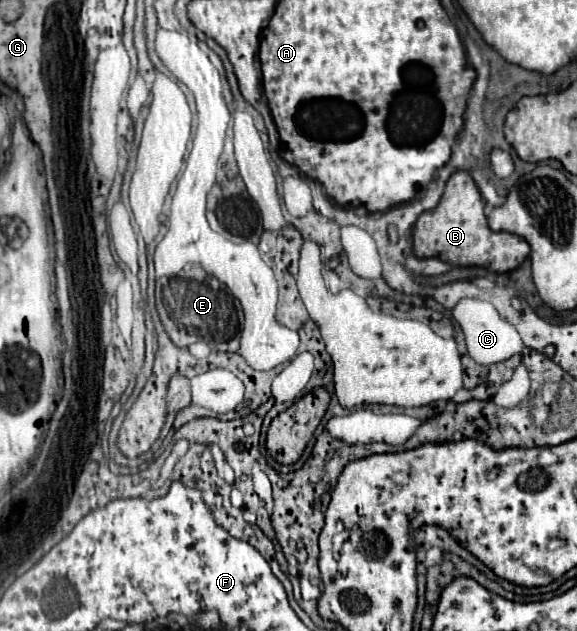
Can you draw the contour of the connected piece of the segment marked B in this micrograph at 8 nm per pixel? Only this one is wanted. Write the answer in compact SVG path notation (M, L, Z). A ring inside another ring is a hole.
M455 171L445 185L439 205L419 215L413 227L413 253L417 257L437 257L461 267L489 267L495 273L517 269L531 251L527 241L507 231L491 231L483 207L485 203L471 175L467 171Z

